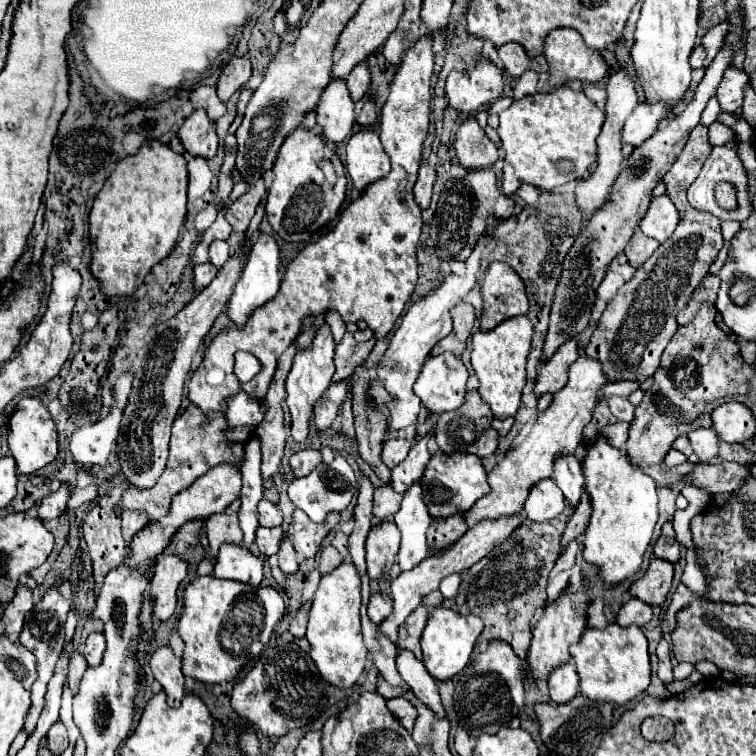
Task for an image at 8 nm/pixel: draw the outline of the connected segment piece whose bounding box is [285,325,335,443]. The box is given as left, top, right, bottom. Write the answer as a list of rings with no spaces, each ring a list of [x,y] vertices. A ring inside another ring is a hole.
[[[323,325],[317,331],[311,349],[305,351],[305,353],[297,353],[295,355],[295,363],[293,363],[293,367],[289,371],[289,377],[285,381],[285,391],[287,391],[287,407],[289,407],[291,417],[293,417],[291,435],[293,435],[293,439],[297,443],[305,443],[307,441],[307,437],[309,437],[309,425],[311,425],[311,419],[313,419],[313,405],[323,395],[323,391],[329,387],[331,377],[335,373],[333,353],[335,353],[333,335],[329,333],[329,327]]]

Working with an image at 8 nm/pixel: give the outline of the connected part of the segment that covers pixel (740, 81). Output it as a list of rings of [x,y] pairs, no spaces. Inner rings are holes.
[[[731,65],[725,71],[723,81],[717,89],[719,105],[727,113],[733,113],[743,105],[743,93],[745,93],[745,87],[749,85],[749,75],[743,69],[733,69],[733,67],[735,65]]]

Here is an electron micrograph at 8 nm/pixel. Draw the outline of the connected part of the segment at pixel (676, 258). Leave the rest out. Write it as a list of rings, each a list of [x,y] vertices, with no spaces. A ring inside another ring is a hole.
[[[697,125],[691,131],[685,149],[663,177],[667,195],[681,215],[675,233],[655,249],[653,257],[649,257],[649,261],[645,261],[645,265],[635,271],[633,279],[625,283],[609,301],[603,317],[599,319],[599,327],[585,347],[589,357],[601,361],[611,381],[635,379],[641,383],[659,369],[661,355],[679,327],[677,313],[689,303],[691,293],[709,273],[711,263],[723,249],[721,221],[707,211],[693,209],[685,199],[689,185],[695,181],[703,163],[709,159],[711,149],[713,145],[709,143],[709,129],[705,125]]]

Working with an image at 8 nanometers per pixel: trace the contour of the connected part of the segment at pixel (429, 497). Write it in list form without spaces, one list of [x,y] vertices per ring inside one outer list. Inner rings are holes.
[[[437,451],[429,459],[425,473],[421,477],[421,487],[423,487],[423,501],[425,501],[427,511],[433,519],[451,517],[453,507],[457,509],[457,513],[465,513],[473,507],[473,503],[477,499],[481,499],[485,493],[491,491],[491,487],[487,483],[487,473],[485,473],[483,463],[477,455],[471,455],[471,453],[445,455],[441,451]]]

